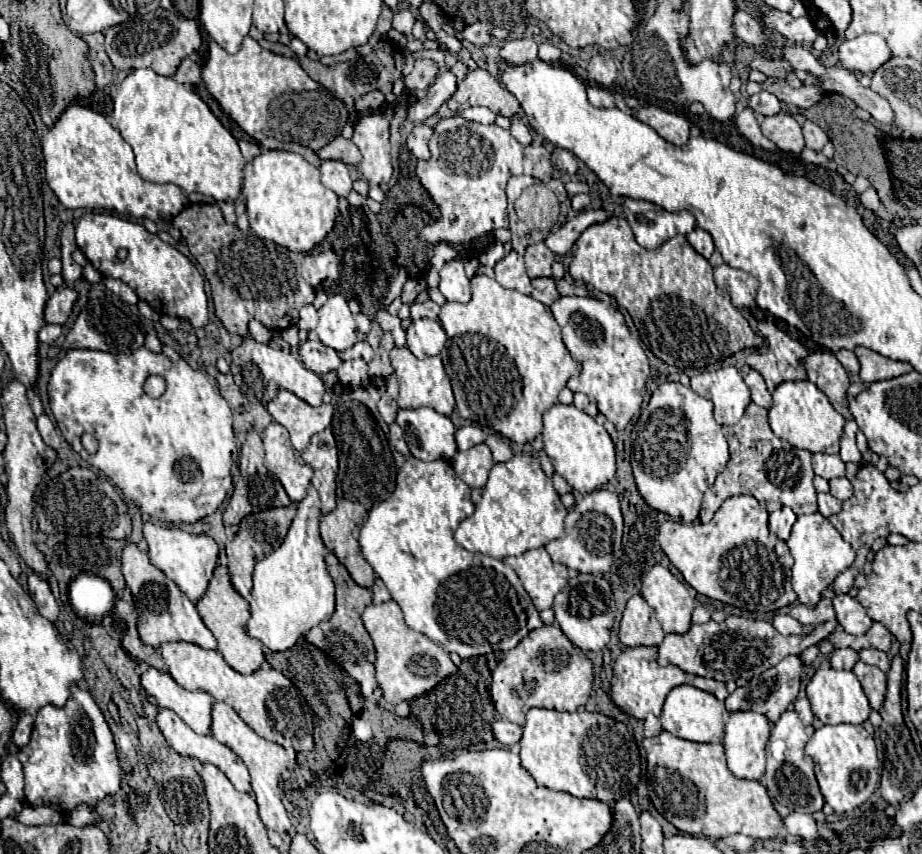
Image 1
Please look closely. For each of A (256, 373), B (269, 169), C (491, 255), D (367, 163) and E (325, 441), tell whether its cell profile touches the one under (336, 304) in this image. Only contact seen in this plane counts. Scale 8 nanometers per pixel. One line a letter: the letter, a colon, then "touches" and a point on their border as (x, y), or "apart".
A: apart
B: apart
C: apart
D: apart
E: apart

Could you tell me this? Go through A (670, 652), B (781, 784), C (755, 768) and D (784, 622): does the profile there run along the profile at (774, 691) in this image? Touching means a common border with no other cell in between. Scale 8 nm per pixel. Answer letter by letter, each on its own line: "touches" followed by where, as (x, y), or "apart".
A: touches (773, 665)
B: touches (781, 713)
C: touches (754, 711)
D: apart

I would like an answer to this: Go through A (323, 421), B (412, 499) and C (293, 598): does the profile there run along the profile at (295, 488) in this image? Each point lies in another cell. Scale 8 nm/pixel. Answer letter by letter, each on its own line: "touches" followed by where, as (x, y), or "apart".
A: touches (288, 433)
B: apart
C: touches (304, 496)

